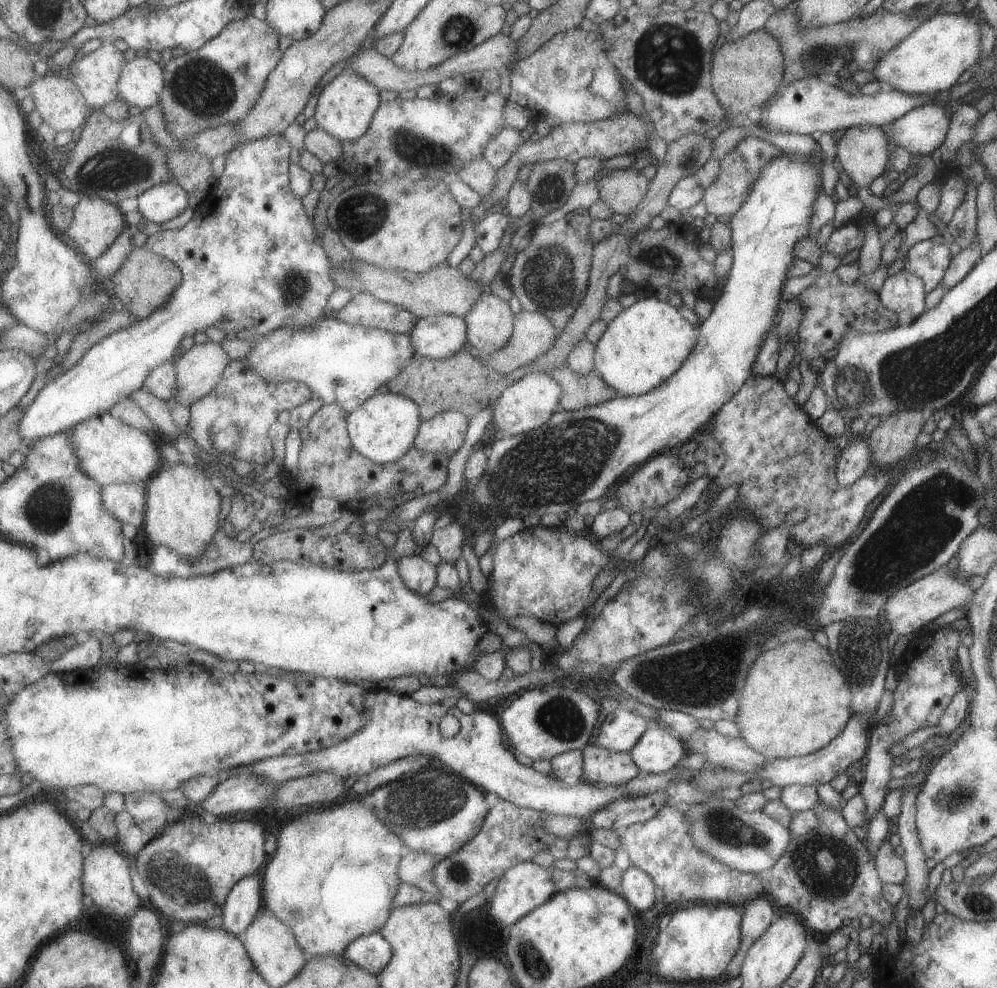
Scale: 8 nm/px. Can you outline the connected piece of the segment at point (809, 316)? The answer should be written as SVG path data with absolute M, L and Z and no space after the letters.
M821 272L815 282L801 291L798 297L803 309L803 318L796 330L801 361L810 361L837 348L844 328L867 334L897 326L896 312L887 310L880 303L878 293L868 291L858 280L846 284L834 272Z

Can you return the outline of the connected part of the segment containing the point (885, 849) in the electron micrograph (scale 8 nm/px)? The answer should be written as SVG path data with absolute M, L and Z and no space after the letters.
M882 841L874 854L874 865L881 882L901 885L906 879L904 860L898 856L889 841Z

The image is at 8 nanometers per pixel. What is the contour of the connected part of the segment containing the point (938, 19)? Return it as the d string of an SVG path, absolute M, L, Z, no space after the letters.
M937 13L921 26L912 30L891 52L882 56L874 66L875 80L889 84L895 91L905 95L927 95L956 88L965 76L973 70L981 54L979 24L969 13Z

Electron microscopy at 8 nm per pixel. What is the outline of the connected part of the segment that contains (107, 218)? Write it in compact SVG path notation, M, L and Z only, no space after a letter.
M84 196L83 200L74 208L74 221L66 232L66 239L79 248L91 262L102 257L116 243L116 240L124 234L129 226L125 215L115 203L102 198Z

